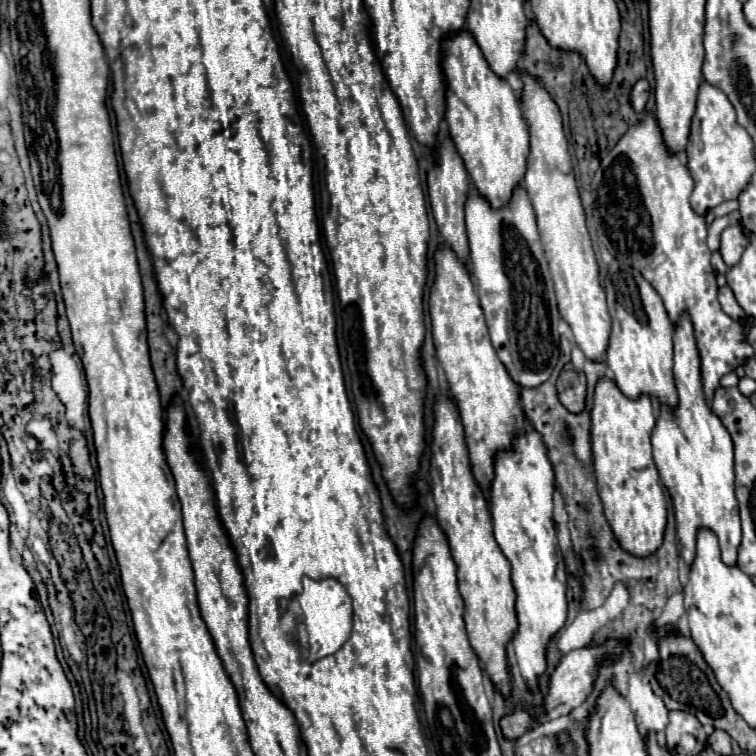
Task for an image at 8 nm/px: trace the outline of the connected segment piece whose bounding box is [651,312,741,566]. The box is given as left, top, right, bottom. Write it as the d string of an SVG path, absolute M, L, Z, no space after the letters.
M683 312L673 326L673 346L675 346L675 388L679 394L679 404L671 408L669 404L659 404L657 424L651 434L653 458L663 484L667 486L675 520L677 536L683 544L681 556L689 566L695 556L695 536L697 528L709 528L719 538L719 548L725 564L735 564L737 548L741 542L739 508L733 490L733 440L725 430L723 422L711 412L703 396L701 384L701 358L695 342L693 324L687 312Z

